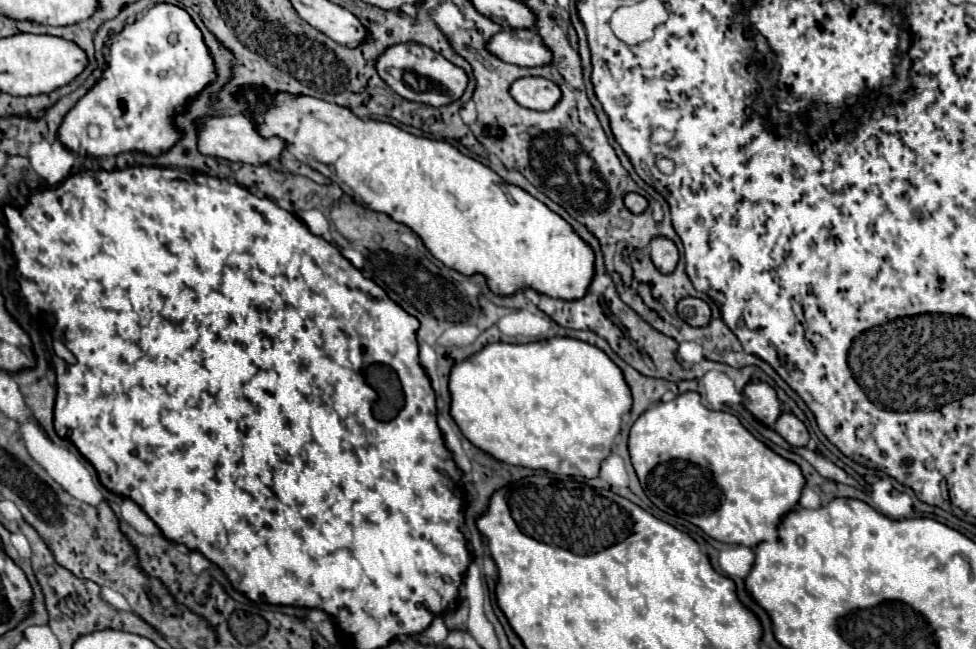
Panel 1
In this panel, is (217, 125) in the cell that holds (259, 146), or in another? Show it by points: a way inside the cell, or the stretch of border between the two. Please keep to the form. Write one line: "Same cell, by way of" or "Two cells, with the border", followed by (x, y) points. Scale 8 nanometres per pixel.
Same cell, by way of (218, 131)

